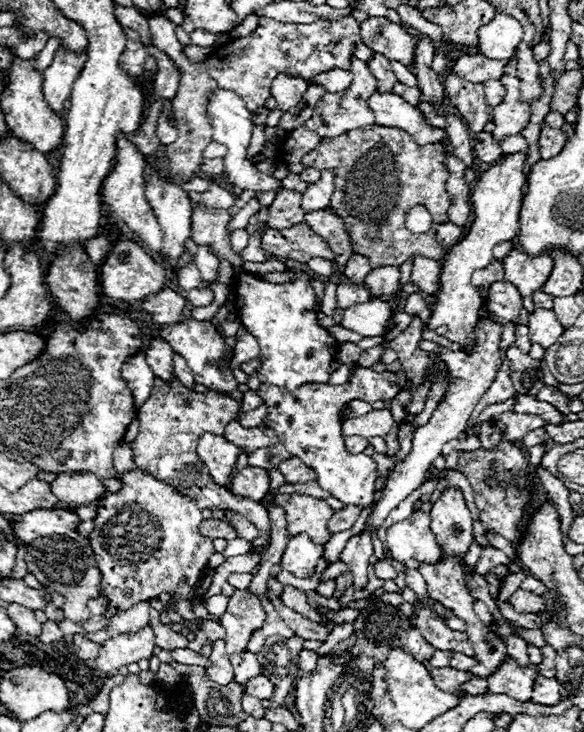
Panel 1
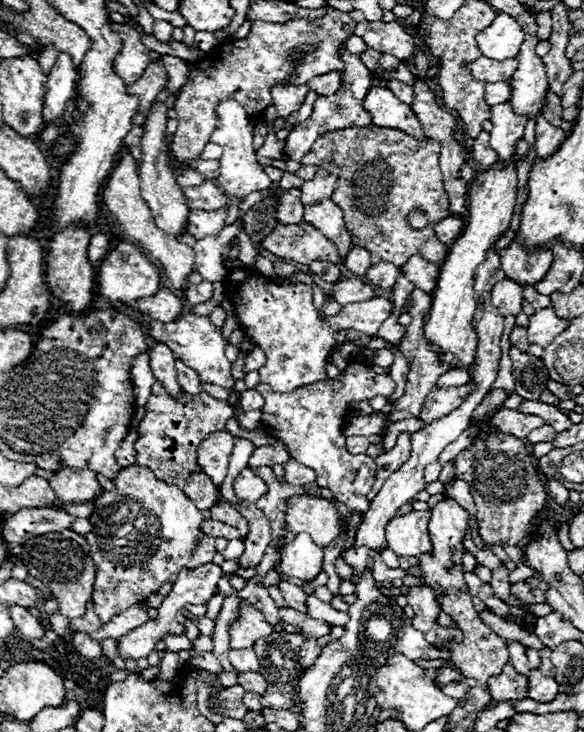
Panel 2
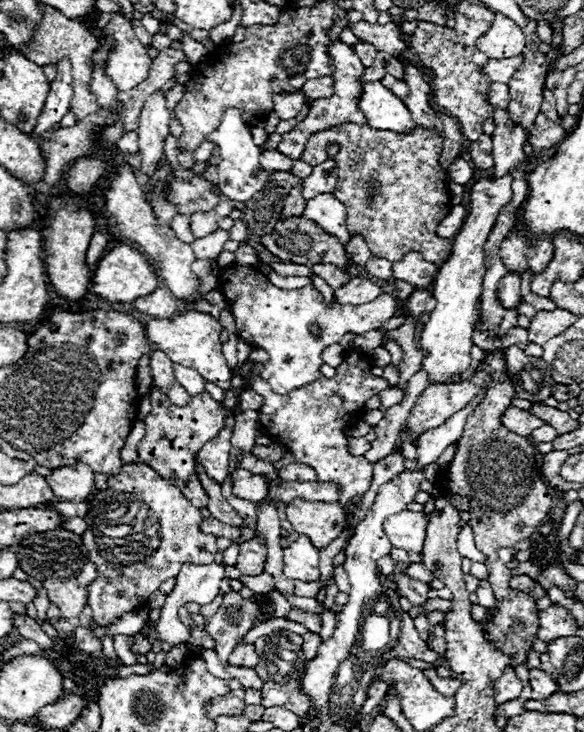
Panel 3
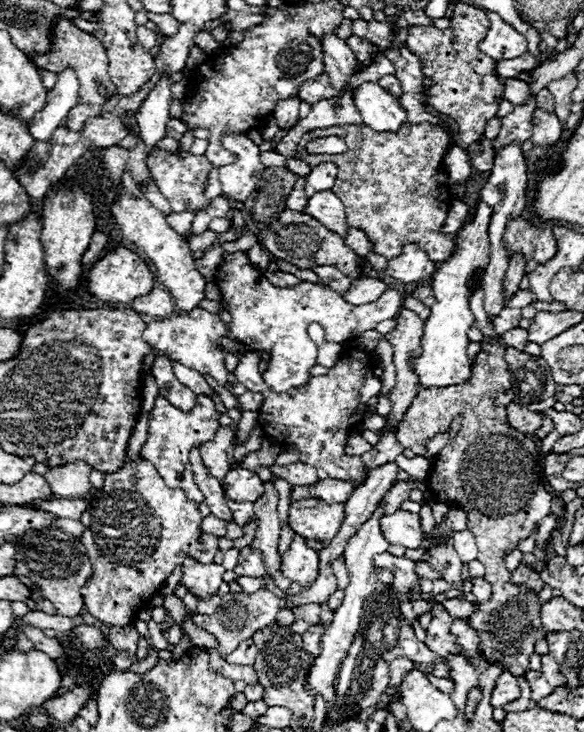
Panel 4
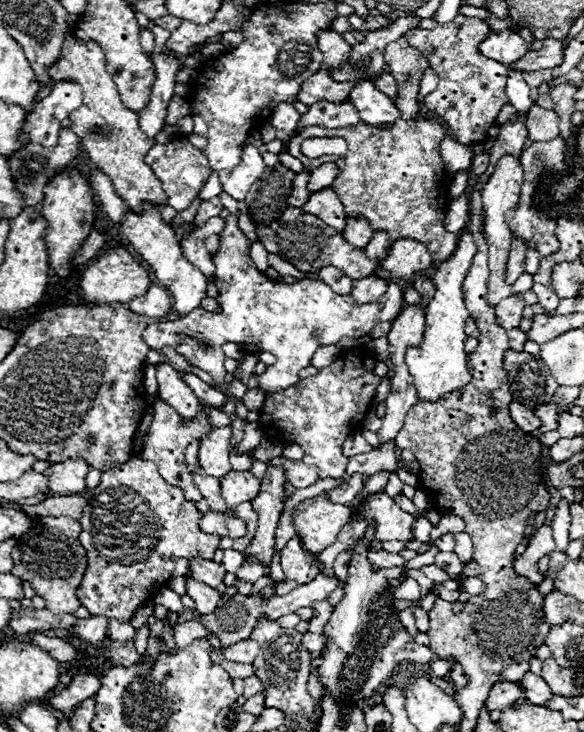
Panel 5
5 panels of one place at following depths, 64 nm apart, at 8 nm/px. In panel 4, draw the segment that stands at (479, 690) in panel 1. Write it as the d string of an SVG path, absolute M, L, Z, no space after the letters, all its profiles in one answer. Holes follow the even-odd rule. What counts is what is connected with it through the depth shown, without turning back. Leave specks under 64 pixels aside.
M432 674L427 675L429 681L445 694L451 694L454 690L454 682L447 678L437 678Z

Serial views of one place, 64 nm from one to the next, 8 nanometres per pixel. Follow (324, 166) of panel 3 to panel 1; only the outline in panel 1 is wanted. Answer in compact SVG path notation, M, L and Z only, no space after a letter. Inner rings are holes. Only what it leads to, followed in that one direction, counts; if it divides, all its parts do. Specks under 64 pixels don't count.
M322 170L322 178L316 184L308 184L302 196L302 210L326 210L330 206L330 196L334 192L334 172Z

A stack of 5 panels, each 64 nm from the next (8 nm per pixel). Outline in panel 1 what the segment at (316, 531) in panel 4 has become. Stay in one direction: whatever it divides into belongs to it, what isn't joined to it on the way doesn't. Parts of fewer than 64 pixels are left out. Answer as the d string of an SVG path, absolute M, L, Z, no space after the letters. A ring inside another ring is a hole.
M276 494L274 502L286 514L286 534L294 536L306 532L314 542L326 544L330 540L328 520L334 510L318 498L306 494Z

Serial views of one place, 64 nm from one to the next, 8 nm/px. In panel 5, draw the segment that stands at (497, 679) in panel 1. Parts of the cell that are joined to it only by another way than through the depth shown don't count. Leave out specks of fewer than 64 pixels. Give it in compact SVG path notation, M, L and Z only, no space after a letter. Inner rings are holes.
M496 682L496 686L492 686L486 698L486 708L502 710L504 706L514 704L518 698L522 698L522 690L514 682Z

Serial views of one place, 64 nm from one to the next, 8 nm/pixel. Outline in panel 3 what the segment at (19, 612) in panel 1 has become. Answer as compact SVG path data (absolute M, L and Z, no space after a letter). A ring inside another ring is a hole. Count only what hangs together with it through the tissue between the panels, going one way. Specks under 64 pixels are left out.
M12 614L12 620L14 620L14 628L18 628L18 632L24 638L38 642L42 650L52 650L52 640L42 632L40 624L34 618L30 618L28 614Z

